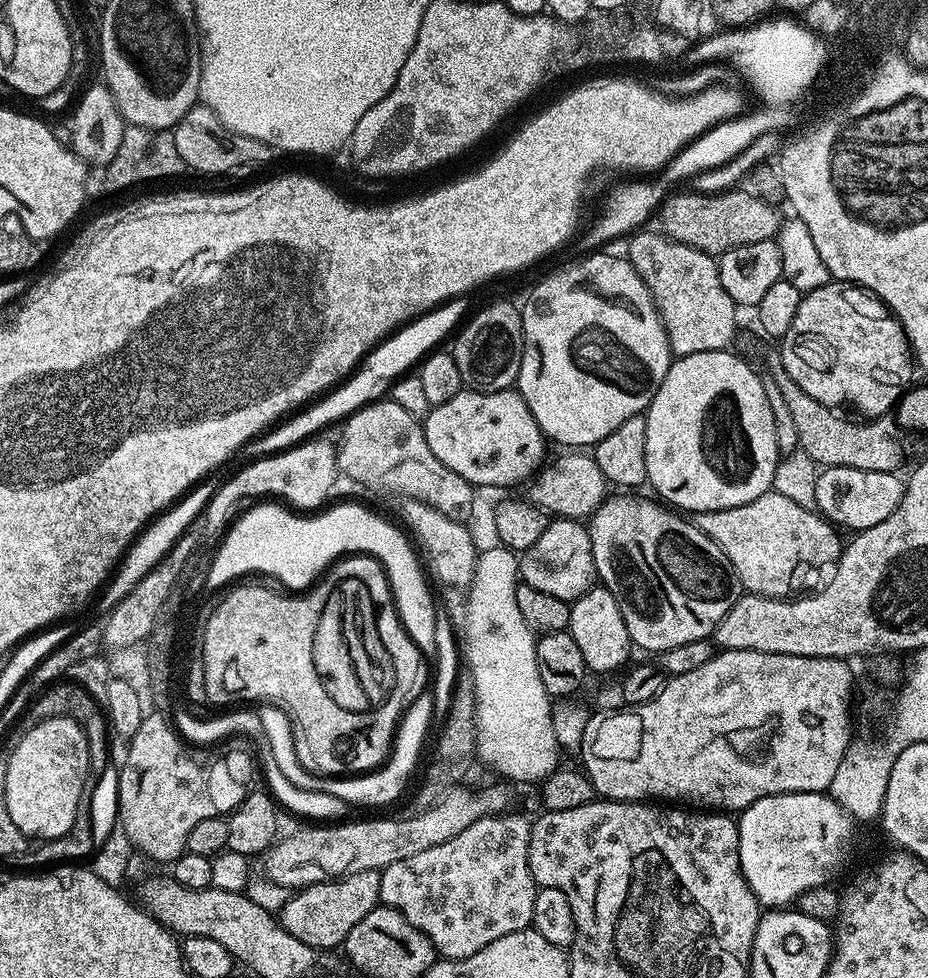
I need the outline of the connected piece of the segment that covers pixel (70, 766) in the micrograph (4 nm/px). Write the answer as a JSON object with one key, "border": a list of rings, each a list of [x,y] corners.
{"border":[[[69,716],[58,718],[46,718],[38,722],[32,728],[27,729],[21,735],[16,744],[16,749],[6,757],[8,769],[4,772],[4,792],[2,799],[10,810],[11,821],[18,829],[22,830],[29,838],[37,841],[56,840],[64,836],[70,826],[76,824],[76,811],[78,802],[86,794],[84,783],[90,780],[88,774],[88,743],[86,734],[78,722],[74,722]]]}

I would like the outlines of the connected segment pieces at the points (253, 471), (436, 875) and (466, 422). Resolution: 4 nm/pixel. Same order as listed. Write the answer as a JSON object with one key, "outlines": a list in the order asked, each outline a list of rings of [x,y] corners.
{"outlines":[[[[309,438],[283,452],[269,454],[256,459],[245,466],[241,472],[236,472],[225,484],[218,488],[219,495],[224,499],[220,504],[223,509],[230,508],[234,503],[247,501],[250,496],[256,498],[279,498],[296,510],[316,510],[332,492],[332,487],[338,479],[337,445],[321,438]]],[[[514,811],[478,818],[449,841],[402,858],[380,872],[380,904],[401,912],[410,926],[418,926],[443,959],[470,958],[470,954],[478,954],[478,950],[490,946],[490,942],[531,925],[538,891],[528,861],[532,820]]],[[[462,390],[454,394],[450,402],[429,407],[422,423],[426,434],[426,446],[434,450],[434,458],[438,458],[442,466],[450,466],[454,474],[462,474],[462,478],[466,478],[473,486],[485,484],[488,488],[508,488],[511,484],[523,485],[531,481],[546,463],[544,455],[547,454],[549,445],[546,443],[544,431],[538,426],[534,414],[530,414],[530,406],[526,406],[526,402],[516,390],[503,392]]]]}

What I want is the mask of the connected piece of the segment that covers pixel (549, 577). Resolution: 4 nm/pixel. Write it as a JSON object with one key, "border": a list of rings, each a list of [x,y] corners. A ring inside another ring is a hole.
{"border":[[[553,519],[542,530],[538,542],[519,557],[519,579],[525,584],[569,602],[586,594],[597,583],[596,563],[587,527],[578,520]]]}

